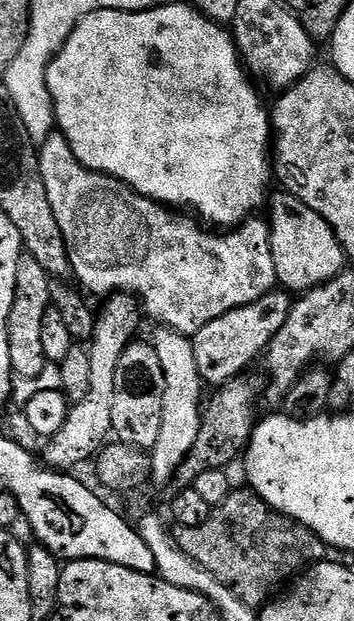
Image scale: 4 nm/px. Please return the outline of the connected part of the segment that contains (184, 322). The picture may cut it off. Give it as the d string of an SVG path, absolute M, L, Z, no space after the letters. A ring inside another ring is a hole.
M60 132L50 134L44 142L40 143L37 159L39 160L39 172L43 176L43 188L47 188L47 200L51 200L51 212L55 212L55 220L59 220L59 232L63 232L65 237L65 246L69 250L71 268L76 281L81 281L91 293L101 294L100 296L118 292L132 294L137 299L146 319L154 318L157 324L174 330L176 334L192 336L199 332L199 328L203 328L203 324L211 324L211 320L215 320L235 308L243 308L247 304L259 300L259 296L270 294L278 285L275 276L275 260L271 256L271 244L269 243L269 224L264 217L250 216L240 226L230 229L228 232L214 232L202 225L196 217L184 218L181 215L184 213L174 212L159 202L152 202L150 198L144 198L142 194L137 194L123 185L117 178L110 178L108 174L97 174L93 170L88 170L74 158L71 148Z

